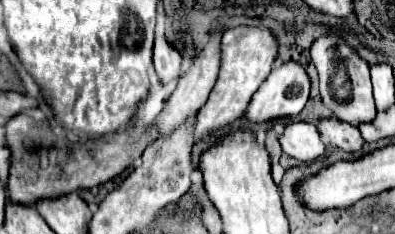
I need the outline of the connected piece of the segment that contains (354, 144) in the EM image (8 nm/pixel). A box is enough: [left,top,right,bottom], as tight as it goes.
[319,117,365,153]

